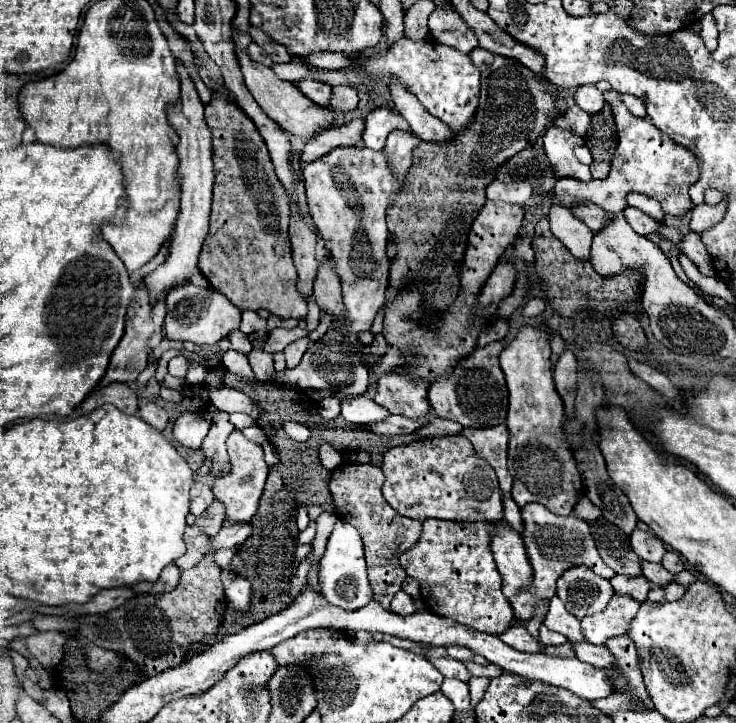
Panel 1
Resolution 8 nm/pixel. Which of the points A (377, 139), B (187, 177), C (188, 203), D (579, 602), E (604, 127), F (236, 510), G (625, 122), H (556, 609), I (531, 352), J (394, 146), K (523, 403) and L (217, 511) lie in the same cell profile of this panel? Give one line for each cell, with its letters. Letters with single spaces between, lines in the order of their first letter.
A
B C
D
E
F
G
H
I K
J
L

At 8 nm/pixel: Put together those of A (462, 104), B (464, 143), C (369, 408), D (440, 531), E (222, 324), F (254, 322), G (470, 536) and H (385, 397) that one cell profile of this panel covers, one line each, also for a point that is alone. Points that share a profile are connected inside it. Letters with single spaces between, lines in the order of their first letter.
A
B
C
D G
E
F
H

